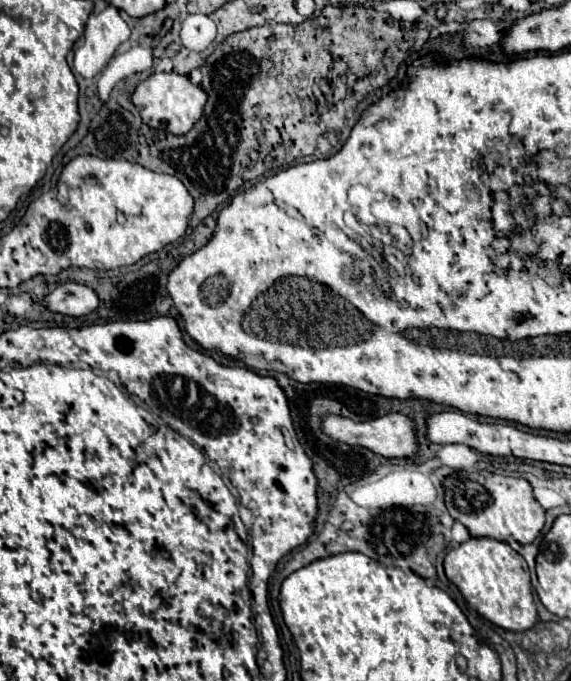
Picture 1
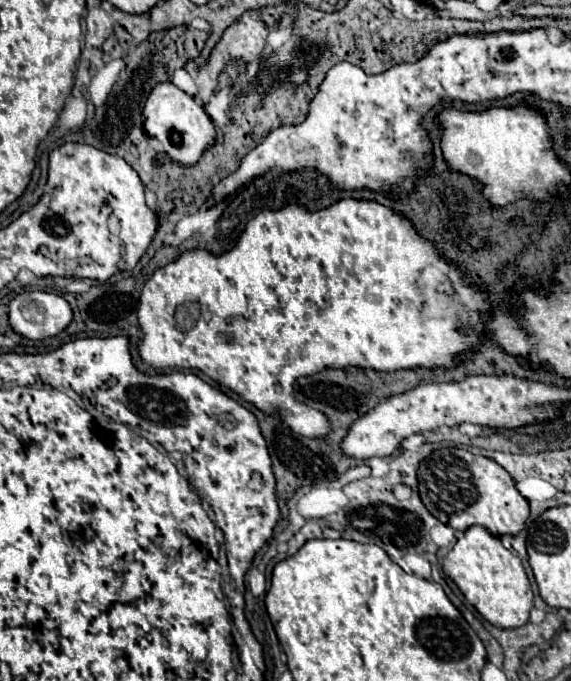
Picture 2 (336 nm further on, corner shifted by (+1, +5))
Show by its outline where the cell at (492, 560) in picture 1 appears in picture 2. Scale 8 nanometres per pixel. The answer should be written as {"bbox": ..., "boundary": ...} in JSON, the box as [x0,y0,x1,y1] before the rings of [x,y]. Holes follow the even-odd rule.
{"bbox":[443,527,533,629],"boundary":[[[469,527],[463,537],[457,539],[453,549],[443,557],[443,571],[451,577],[465,599],[479,611],[483,619],[501,629],[521,627],[529,621],[529,609],[533,605],[533,591],[523,569],[521,559],[505,549],[499,537],[491,535],[483,527]]]}

